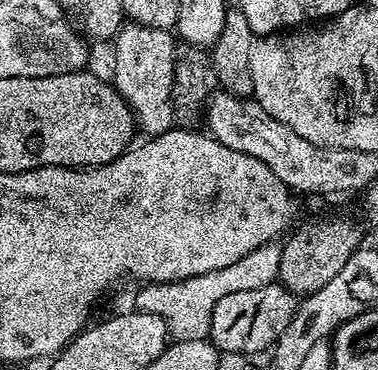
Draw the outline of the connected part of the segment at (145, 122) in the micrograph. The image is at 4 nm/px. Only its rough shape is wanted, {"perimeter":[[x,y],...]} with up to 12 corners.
{"perimeter":[[129,21],[110,78],[148,136],[173,129],[173,31]]}

